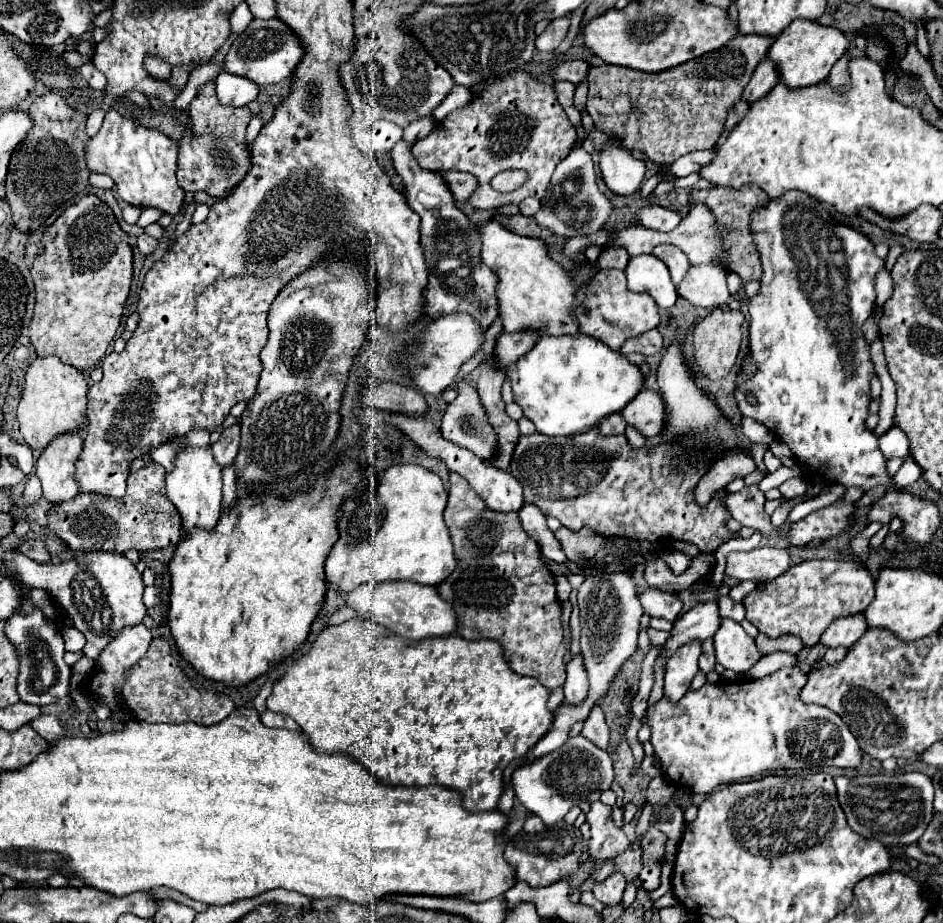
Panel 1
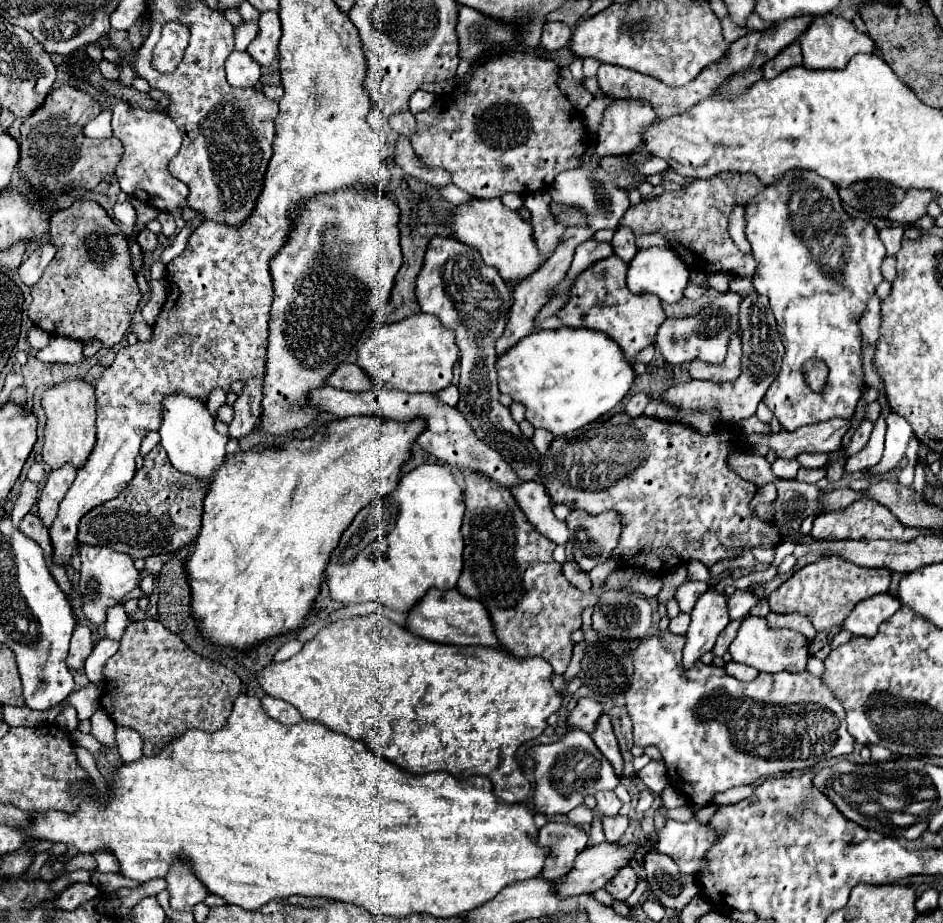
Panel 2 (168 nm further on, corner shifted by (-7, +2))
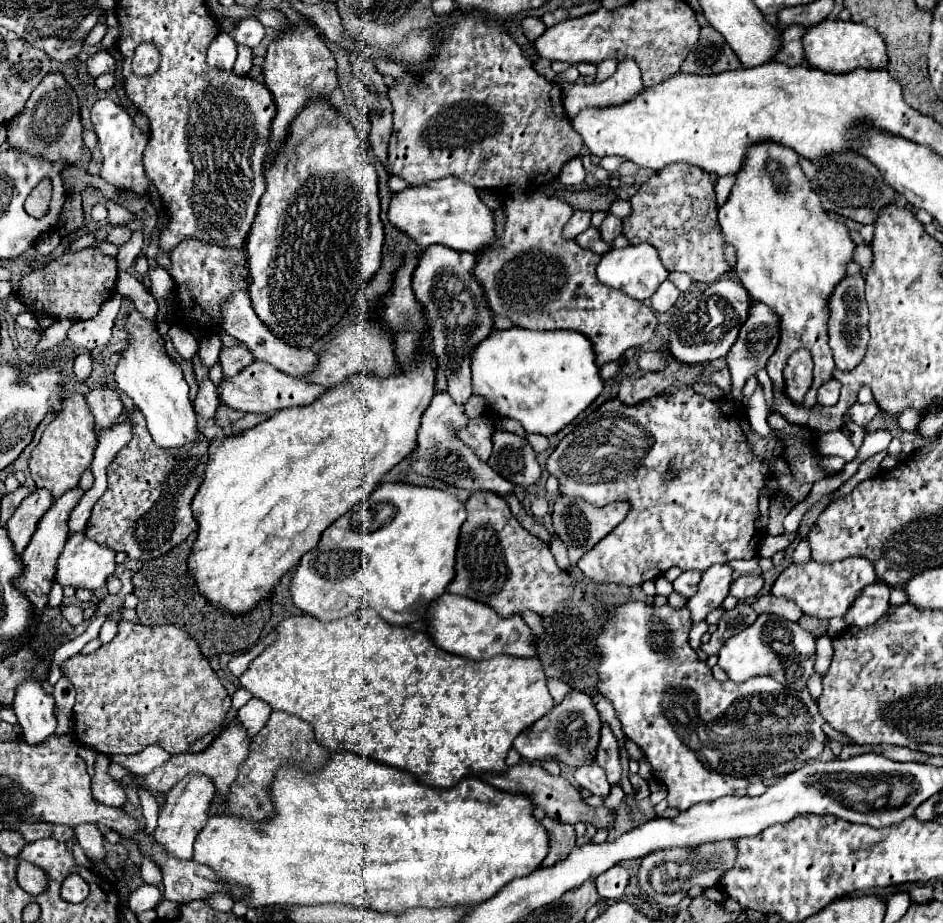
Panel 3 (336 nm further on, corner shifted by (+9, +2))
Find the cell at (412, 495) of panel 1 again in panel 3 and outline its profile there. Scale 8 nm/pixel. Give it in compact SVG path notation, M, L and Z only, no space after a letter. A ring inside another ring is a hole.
M382 483L350 513L334 521L318 547L302 557L290 585L292 601L322 621L370 607L386 623L414 623L424 617L430 601L440 597L454 577L458 531L464 519L464 505L444 489ZM346 533L358 533L350 549L342 549Z

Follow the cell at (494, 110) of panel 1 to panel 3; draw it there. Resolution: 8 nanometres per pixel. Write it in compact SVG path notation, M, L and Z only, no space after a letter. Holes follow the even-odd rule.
M458 15L452 17L450 21L442 23L442 33L440 33L442 45L438 49L438 55L430 61L432 65L428 67L428 71L420 77L412 77L412 79L400 79L396 89L390 89L388 97L392 101L392 115L394 115L394 131L390 137L390 145L388 145L388 163L390 163L390 171L398 177L402 177L406 183L410 185L426 185L428 181L438 181L440 177L456 177L476 189L506 189L506 191L516 191L516 189L524 189L528 185L536 183L536 175L538 175L538 183L548 183L554 181L560 175L560 169L576 155L580 155L582 149L582 137L572 129L570 119L564 117L564 109L562 109L562 91L558 85L548 83L542 75L536 73L534 65L522 55L520 47L512 41L512 37L506 33L506 29L484 15Z

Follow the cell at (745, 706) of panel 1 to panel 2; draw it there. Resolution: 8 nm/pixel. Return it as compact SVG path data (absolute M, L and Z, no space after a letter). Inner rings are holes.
M652 631L634 651L634 675L624 695L628 715L634 723L634 745L654 745L664 755L668 779L672 787L682 791L692 809L700 809L712 803L716 793L724 793L732 787L750 785L760 779L776 777L786 771L802 771L814 767L822 759L842 757L854 751L854 737L846 731L844 707L832 695L832 691L820 681L820 677L804 673L760 673L754 681L742 683L726 675L716 665L704 665L696 661L684 669L682 649L686 635L674 635L666 631Z

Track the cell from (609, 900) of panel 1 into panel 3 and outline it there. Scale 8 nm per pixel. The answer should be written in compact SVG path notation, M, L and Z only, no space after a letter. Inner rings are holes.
M614 865L600 877L596 877L596 893L606 899L618 899L624 895L628 883L628 871L622 865Z

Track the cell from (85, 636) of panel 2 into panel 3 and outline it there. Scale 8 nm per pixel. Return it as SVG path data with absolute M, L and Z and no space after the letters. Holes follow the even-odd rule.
M68 605L68 607L64 607L64 609L62 609L62 615L68 619L68 623L70 623L72 627L76 627L76 625L80 625L80 623L84 621L84 617L82 617L82 609L76 607L76 605Z

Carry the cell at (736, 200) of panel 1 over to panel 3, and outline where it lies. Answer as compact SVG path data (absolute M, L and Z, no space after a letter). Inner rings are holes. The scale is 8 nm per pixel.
M676 163L668 165L662 171L658 171L654 177L650 177L638 193L630 199L632 203L632 213L622 219L624 223L624 235L628 237L630 243L640 243L646 241L654 245L660 253L660 259L668 271L684 271L692 277L696 283L714 283L722 277L722 273L728 273L728 263L722 257L722 245L724 245L724 235L720 231L720 225L716 223L716 175L706 173L700 167Z

